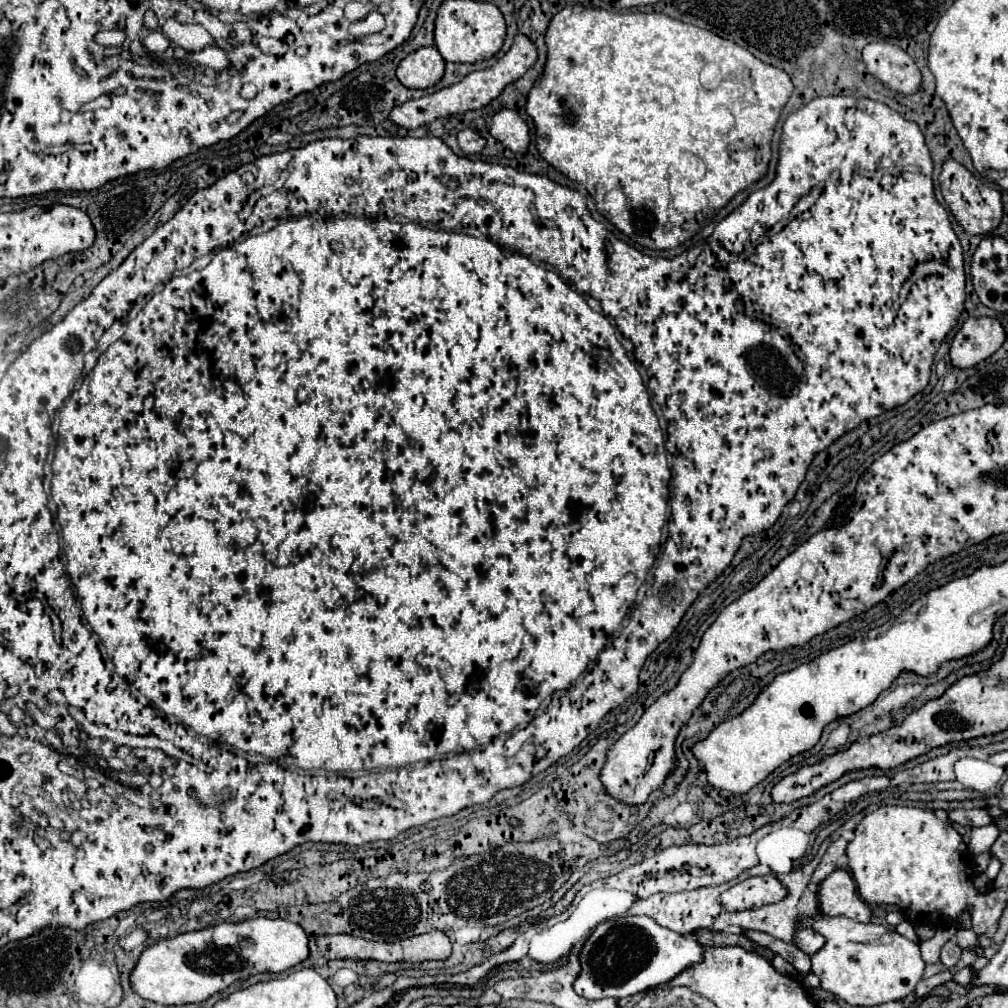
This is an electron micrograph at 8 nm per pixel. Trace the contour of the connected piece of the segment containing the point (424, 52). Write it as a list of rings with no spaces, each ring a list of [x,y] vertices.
[[[424,46],[408,54],[398,70],[398,80],[408,88],[430,88],[444,76],[444,58],[436,46]]]

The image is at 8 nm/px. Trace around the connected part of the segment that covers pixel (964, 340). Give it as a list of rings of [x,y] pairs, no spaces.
[[[968,318],[956,332],[950,346],[950,360],[956,368],[970,368],[992,356],[1006,340],[996,318]]]

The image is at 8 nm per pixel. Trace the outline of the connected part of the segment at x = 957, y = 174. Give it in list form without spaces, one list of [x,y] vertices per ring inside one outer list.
[[[946,160],[942,166],[940,174],[940,190],[944,196],[944,202],[950,206],[954,218],[958,224],[972,236],[978,234],[990,234],[998,228],[1002,214],[1004,214],[1004,204],[1002,204],[1002,194],[986,184],[982,184],[970,170],[966,170],[962,164],[956,160]]]

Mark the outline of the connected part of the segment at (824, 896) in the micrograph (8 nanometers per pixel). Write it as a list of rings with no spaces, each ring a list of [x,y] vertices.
[[[838,868],[834,870],[822,884],[820,884],[820,910],[826,916],[846,916],[856,922],[868,924],[872,918],[870,906],[860,898],[858,890],[854,888],[852,876]]]

